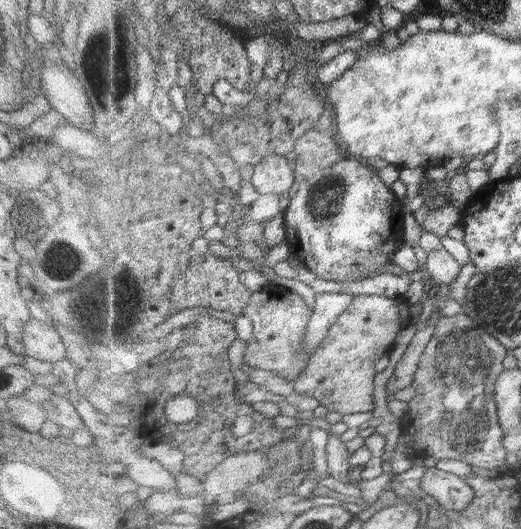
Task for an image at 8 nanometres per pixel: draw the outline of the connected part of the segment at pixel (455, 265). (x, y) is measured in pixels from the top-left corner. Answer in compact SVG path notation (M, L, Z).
M438 245L427 256L425 265L434 279L432 283L433 288L449 285L449 283L453 283L453 281L459 279L462 265L444 247Z

